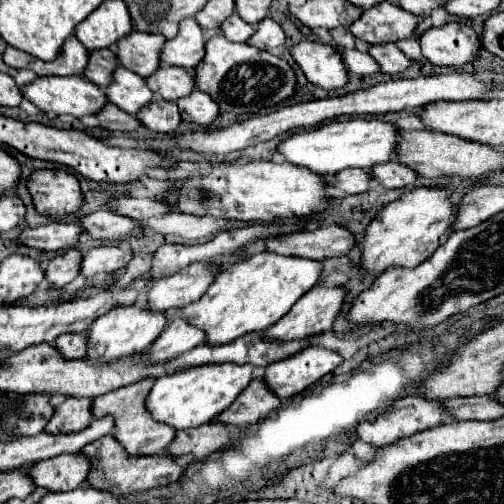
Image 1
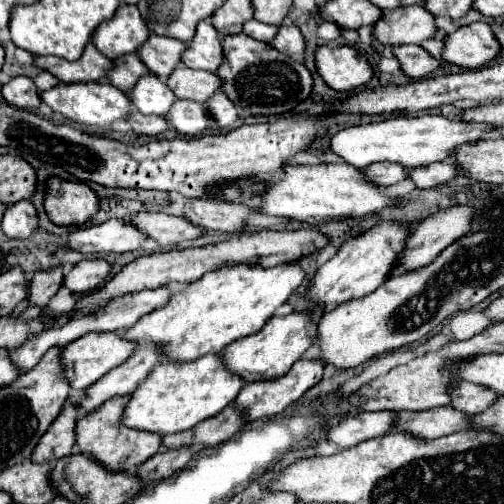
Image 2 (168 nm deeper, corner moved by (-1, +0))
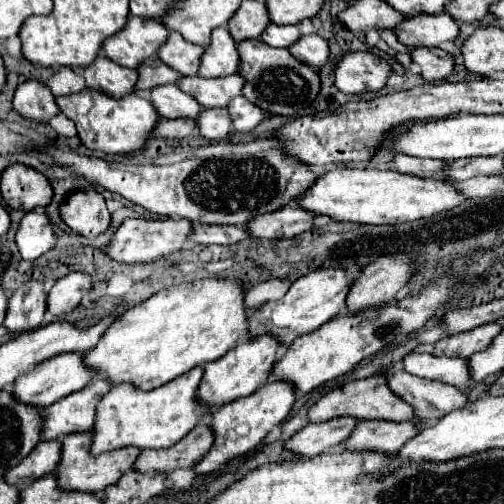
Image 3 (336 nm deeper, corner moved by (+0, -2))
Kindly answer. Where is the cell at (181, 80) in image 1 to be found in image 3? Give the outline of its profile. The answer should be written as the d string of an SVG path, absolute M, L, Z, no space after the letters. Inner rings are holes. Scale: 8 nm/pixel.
M232 74L226 78L180 78L178 88L186 94L190 94L200 106L204 108L224 108L230 98L238 96L242 92L242 76Z

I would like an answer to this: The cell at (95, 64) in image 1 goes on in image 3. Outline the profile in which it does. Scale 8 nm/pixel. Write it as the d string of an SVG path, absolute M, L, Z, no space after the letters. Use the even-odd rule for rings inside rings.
M152 56L150 60L144 60L138 68L138 82L136 82L136 92L140 90L152 90L160 84L170 84L170 82L176 82L178 78L182 78L182 74L174 72L172 68L164 66L156 56Z

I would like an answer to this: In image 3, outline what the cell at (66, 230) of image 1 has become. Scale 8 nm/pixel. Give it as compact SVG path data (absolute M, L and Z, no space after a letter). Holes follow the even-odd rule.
M126 218L120 228L114 232L114 238L104 248L104 254L116 262L150 262L160 256L168 256L174 250L188 246L186 236L192 230L192 222L186 218L180 220L148 220L148 218Z

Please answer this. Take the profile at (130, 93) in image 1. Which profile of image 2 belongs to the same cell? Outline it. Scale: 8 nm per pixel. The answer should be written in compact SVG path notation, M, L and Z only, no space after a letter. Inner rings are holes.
M155 74L143 76L133 88L133 92L129 94L129 98L139 112L161 114L161 116L165 116L177 100L173 90L165 86L165 80L157 78Z

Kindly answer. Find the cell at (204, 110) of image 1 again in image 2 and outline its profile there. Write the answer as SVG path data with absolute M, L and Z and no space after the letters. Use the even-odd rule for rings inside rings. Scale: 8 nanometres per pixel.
M221 90L209 100L209 110L221 128L231 128L239 120L237 106Z

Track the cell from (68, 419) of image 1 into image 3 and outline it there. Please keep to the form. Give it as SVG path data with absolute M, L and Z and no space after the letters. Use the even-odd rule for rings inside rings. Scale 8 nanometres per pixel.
M46 440L38 442L38 446L10 472L6 472L6 480L14 486L28 486L34 480L54 472L60 464L62 456L62 444L60 440Z

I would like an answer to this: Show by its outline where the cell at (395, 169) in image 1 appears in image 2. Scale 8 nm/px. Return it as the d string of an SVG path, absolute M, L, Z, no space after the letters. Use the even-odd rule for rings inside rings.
M435 162L431 166L419 166L409 172L409 178L419 188L433 188L439 184L445 184L461 174L461 168L451 162Z

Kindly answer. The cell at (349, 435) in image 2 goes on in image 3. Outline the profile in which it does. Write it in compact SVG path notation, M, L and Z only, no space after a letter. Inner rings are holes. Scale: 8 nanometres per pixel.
M340 416L340 418L332 418L328 422L308 424L306 428L296 432L286 442L286 448L300 454L302 458L318 456L318 454L338 448L342 442L346 442L358 422L360 422L358 418Z

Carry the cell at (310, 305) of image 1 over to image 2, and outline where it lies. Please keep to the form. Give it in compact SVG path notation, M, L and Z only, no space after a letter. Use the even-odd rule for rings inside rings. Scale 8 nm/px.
M293 312L283 318L271 318L271 322L267 322L257 334L245 336L243 340L237 340L225 348L223 362L227 370L231 370L243 382L259 382L259 380L271 380L283 376L313 344L313 336L305 332L307 322L309 322L309 314L305 312Z

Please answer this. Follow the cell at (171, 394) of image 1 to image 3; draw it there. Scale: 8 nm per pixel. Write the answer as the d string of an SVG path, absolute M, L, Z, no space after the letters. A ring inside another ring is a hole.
M202 366L192 368L190 372L178 376L162 388L142 392L132 384L114 386L98 404L98 414L94 422L94 444L92 454L136 446L136 448L170 448L182 436L186 436L198 422L210 414L210 406L198 400L198 386L202 380Z

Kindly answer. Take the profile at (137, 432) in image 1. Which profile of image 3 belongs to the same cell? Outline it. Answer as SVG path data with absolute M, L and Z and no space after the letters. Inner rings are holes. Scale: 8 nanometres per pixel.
M92 430L78 432L62 438L62 458L56 470L60 488L64 490L84 490L84 492L102 492L106 486L114 484L124 472L128 472L140 456L140 448L118 448L114 452L90 454L92 448Z

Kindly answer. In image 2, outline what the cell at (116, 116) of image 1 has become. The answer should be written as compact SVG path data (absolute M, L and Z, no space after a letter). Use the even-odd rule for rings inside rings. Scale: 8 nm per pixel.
M133 110L127 120L133 122L133 130L137 134L145 134L145 136L159 136L171 126L165 116L145 116L139 114L139 110Z

